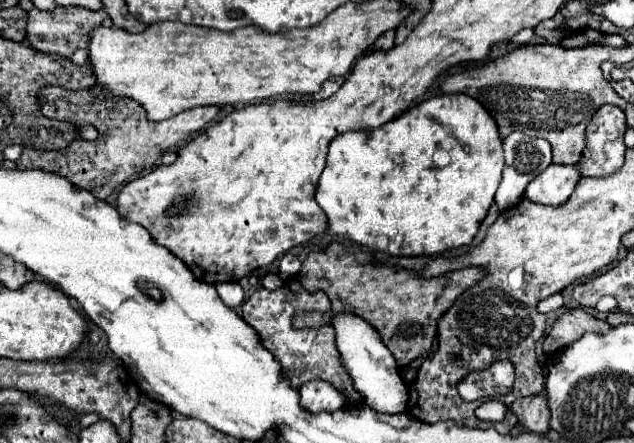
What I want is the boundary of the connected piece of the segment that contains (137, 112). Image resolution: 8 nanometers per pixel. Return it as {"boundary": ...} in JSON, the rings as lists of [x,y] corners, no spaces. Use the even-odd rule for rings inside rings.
{"boundary":[[[44,86],[38,92],[40,100],[40,112],[44,116],[52,116],[54,120],[64,120],[80,126],[94,126],[98,130],[98,140],[88,142],[88,140],[76,140],[68,150],[32,150],[26,148],[22,156],[16,162],[18,170],[44,170],[52,172],[58,176],[64,176],[70,180],[74,186],[84,188],[96,198],[106,200],[116,188],[124,186],[128,180],[134,180],[148,172],[152,166],[158,164],[160,156],[170,150],[172,146],[184,142],[188,136],[194,132],[202,130],[216,114],[216,106],[200,106],[192,108],[186,112],[180,112],[178,116],[172,116],[170,120],[164,122],[148,122],[144,108],[134,104],[132,100],[106,100],[106,98],[92,98],[90,90],[66,90],[60,86]],[[90,102],[90,104],[88,104]],[[58,108],[58,116],[56,116]]]}

